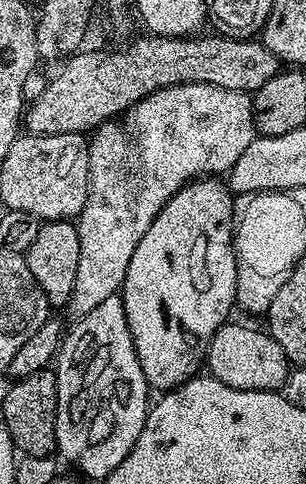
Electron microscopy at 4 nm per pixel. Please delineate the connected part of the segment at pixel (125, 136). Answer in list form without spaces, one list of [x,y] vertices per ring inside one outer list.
[[[177,83],[172,87],[162,87],[130,108],[122,121],[102,123],[89,139],[89,189],[85,209],[81,209],[77,220],[81,258],[77,261],[77,281],[73,281],[66,314],[71,314],[72,320],[77,321],[85,317],[85,313],[97,309],[97,305],[102,305],[107,298],[120,294],[133,249],[137,249],[141,237],[145,237],[149,225],[153,225],[163,206],[186,183],[194,183],[204,177],[219,177],[230,171],[237,157],[249,149],[255,138],[252,96],[246,91],[221,89],[208,83]]]

